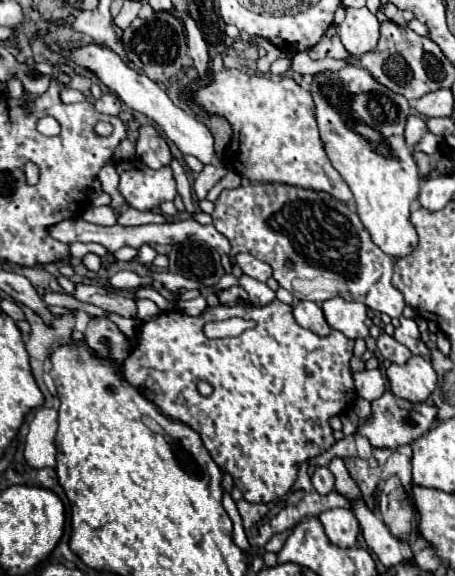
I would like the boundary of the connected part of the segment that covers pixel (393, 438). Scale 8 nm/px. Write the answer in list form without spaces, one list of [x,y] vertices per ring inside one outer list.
[[[389,389],[375,401],[371,401],[371,409],[373,415],[369,421],[363,421],[357,429],[359,435],[367,437],[371,441],[373,447],[387,447],[387,449],[397,449],[399,445],[407,445],[413,443],[417,437],[425,435],[427,429],[435,423],[437,419],[437,407],[435,405],[427,405],[427,403],[409,403],[409,401],[401,401],[399,397],[393,397],[393,393],[389,393]]]

